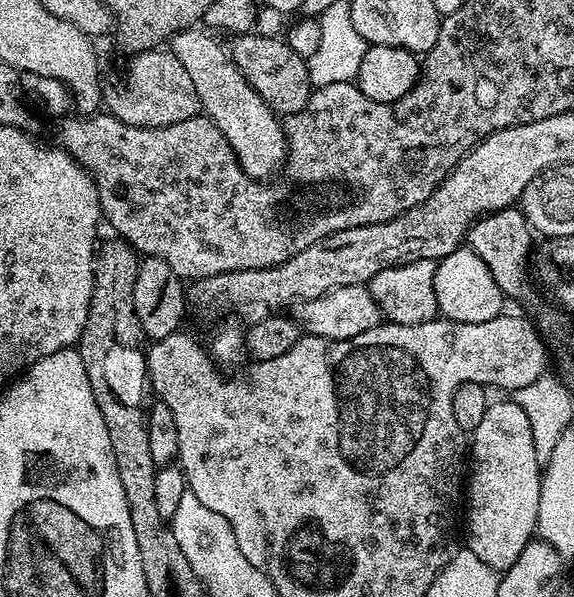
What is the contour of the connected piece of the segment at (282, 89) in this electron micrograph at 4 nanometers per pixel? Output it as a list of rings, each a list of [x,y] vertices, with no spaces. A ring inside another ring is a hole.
[[[258,33],[240,34],[232,40],[231,54],[235,65],[247,77],[251,89],[263,97],[263,101],[277,112],[278,116],[288,117],[299,113],[307,105],[311,94],[309,64],[307,59],[295,53],[284,38],[272,39]]]

